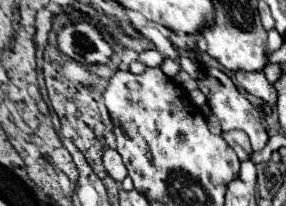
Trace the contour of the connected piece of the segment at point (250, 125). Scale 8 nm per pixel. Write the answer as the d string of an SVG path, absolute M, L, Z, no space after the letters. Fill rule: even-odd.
M208 69L204 79L198 81L198 87L206 93L214 115L222 123L224 133L242 129L250 137L252 149L264 149L268 133L264 123L256 115L258 109L250 105L244 95L240 95L240 91L226 73L218 69Z

